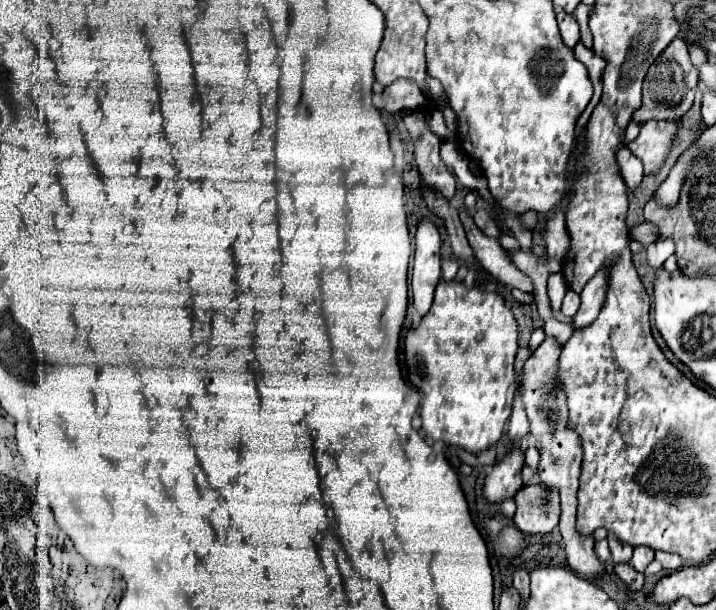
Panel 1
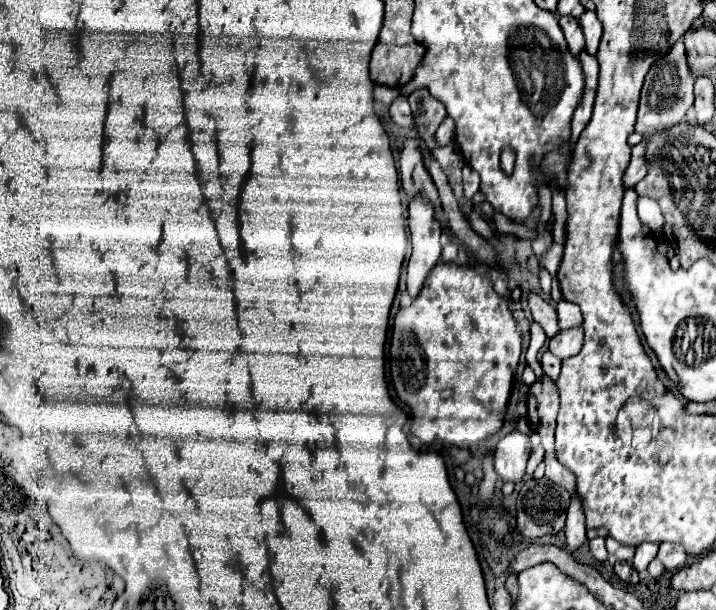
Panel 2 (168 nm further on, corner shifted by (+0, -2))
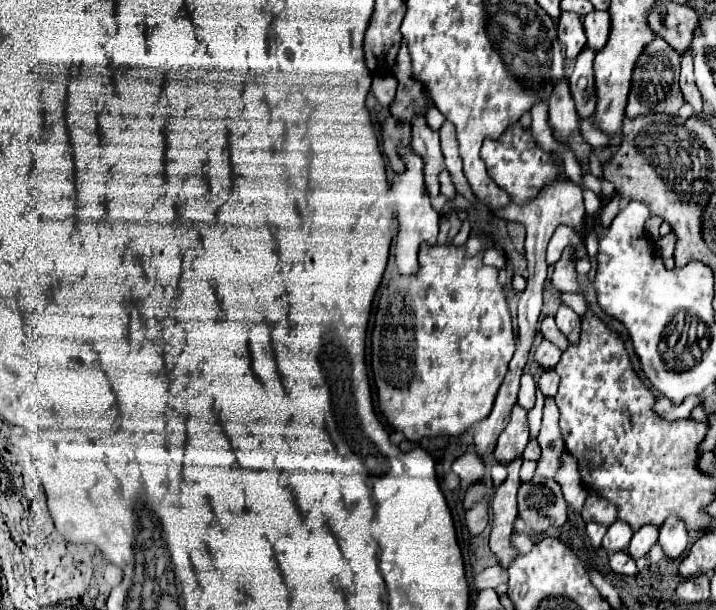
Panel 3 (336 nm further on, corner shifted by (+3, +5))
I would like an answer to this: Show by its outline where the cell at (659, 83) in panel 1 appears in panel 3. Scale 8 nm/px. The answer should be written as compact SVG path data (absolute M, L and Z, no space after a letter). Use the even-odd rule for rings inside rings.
M655 37L651 43L645 45L641 57L641 81L639 81L639 61L635 63L633 77L631 77L631 91L625 107L627 117L637 117L637 115L647 115L647 113L667 113L675 115L679 107L685 103L683 95L679 93L679 59L681 55L671 49L661 37Z

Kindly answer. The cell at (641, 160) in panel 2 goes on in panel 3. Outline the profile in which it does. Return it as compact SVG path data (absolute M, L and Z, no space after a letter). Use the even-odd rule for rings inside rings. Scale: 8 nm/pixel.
M615 193L615 196L603 207L600 220L604 227L608 227L619 212L619 202L620 195Z

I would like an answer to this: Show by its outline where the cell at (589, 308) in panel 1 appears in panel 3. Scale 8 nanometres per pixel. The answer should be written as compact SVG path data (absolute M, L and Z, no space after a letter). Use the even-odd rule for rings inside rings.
M543 339L543 343L535 351L535 363L543 369L553 369L559 363L559 357L559 349L555 349L555 345L551 345L547 339Z

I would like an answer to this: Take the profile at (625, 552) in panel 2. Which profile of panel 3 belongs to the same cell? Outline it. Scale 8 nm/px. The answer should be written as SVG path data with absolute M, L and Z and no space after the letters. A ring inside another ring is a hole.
M617 519L617 521L607 529L607 533L605 533L605 537L603 537L603 547L605 547L607 553L627 551L627 545L629 545L631 537L633 537L631 527L629 527L625 521L619 521L619 519Z

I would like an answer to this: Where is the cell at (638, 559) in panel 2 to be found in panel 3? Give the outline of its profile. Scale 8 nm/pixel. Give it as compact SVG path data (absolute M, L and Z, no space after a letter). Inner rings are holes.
M643 525L643 529L633 533L633 539L629 543L629 555L633 559L645 557L653 543L657 543L657 527L655 525Z

